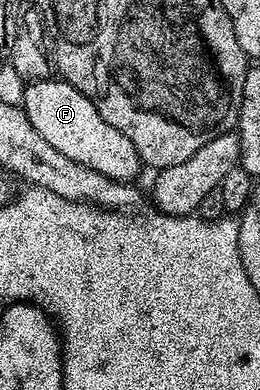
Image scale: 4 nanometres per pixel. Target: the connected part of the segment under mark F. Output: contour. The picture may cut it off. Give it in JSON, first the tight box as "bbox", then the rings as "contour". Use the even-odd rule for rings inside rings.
{"bbox":[23,78,143,182],"contour":[[[60,78],[35,80],[24,85],[25,100],[23,107],[27,118],[31,118],[31,126],[59,150],[59,154],[67,154],[71,162],[79,162],[91,170],[99,170],[112,180],[126,182],[136,181],[137,175],[143,171],[143,165],[135,146],[131,146],[131,138],[123,138],[115,126],[107,126],[95,110],[95,106],[75,86]]]}

